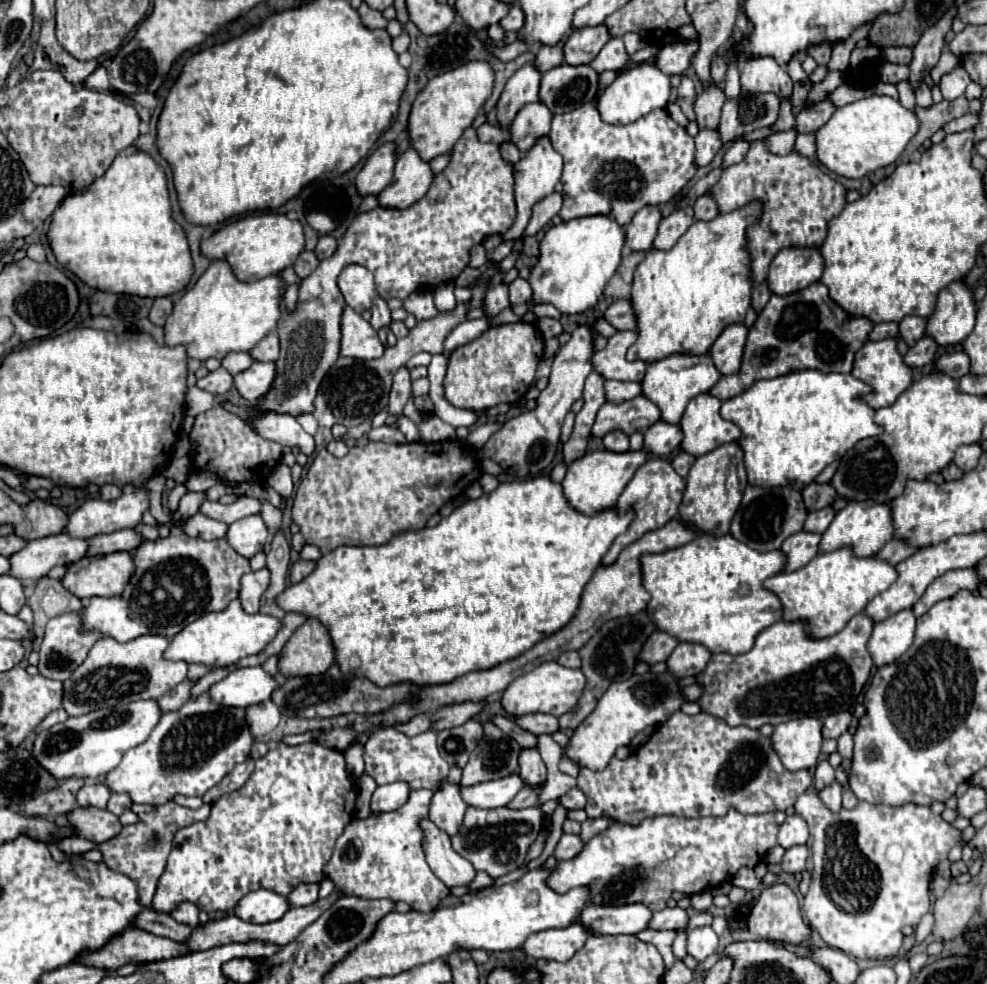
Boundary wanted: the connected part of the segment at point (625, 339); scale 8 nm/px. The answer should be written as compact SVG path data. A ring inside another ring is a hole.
M615 332L603 350L593 352L591 364L597 374L605 380L641 382L647 364L641 360L627 362L627 348L637 340L637 332Z

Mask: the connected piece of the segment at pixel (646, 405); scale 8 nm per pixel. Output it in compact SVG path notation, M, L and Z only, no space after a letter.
M637 396L623 404L605 402L597 412L591 436L603 438L605 434L615 430L621 430L627 436L631 436L633 432L643 434L657 420L659 420L659 408L645 396Z

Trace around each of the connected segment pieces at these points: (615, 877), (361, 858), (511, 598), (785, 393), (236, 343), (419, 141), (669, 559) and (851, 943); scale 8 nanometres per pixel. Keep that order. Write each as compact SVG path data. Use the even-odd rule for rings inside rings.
M731 808L723 818L657 816L647 818L639 826L613 822L609 836L605 830L605 834L589 840L575 858L557 862L547 878L547 886L557 894L587 886L587 904L623 906L639 902L653 912L663 910L673 892L697 894L713 890L723 882L731 882L739 868L755 868L767 850L777 844L777 830L783 820L785 812L743 816ZM607 838L611 842L609 848Z
M415 790L401 808L385 814L373 814L363 820L355 818L345 826L329 862L323 866L323 874L333 880L335 890L341 896L367 900L387 898L393 902L403 900L419 912L435 910L437 904L449 896L449 888L431 872L423 850L421 820L429 818L431 796L433 790Z
M539 476L539 478L525 480L525 482L503 482L493 492L483 494L477 500L467 500L465 504L457 506L447 518L443 518L433 528L407 530L407 532L395 534L383 546L339 546L339 548L335 548L333 552L329 552L317 560L315 570L305 580L301 580L299 584L291 584L289 590L285 588L275 598L275 602L285 612L297 612L297 614L305 614L307 618L317 618L327 628L327 634L335 648L335 662L337 662L337 666L345 668L345 674L363 676L377 686L393 686L393 684L401 684L401 682L409 682L415 686L447 684L467 672L487 670L501 662L513 660L513 658L521 656L523 652L527 652L529 648L533 648L539 640L561 630L575 616L575 612L579 608L581 592L583 592L585 584L589 582L589 578L593 576L595 568L599 566L603 554L609 550L609 546L617 538L617 534L627 530L631 520L633 520L631 512L625 514L623 518L619 518L615 508L603 510L595 516L585 516L585 514L573 510L563 496L561 484L551 482L549 476Z
M803 370L791 372L785 376L777 376L771 380L757 380L745 392L725 400L721 404L721 416L739 426L741 438L739 446L743 448L743 460L747 470L747 482L751 486L787 486L795 484L797 490L803 490L807 484L815 480L817 474L825 466L843 456L849 448L853 448L861 438L871 438L881 434L881 426L873 422L875 410L869 408L859 396L867 394L871 388L853 378L851 374L823 374L819 370Z
M213 260L167 318L167 346L183 344L187 356L201 362L207 358L223 360L229 352L249 352L263 336L277 328L277 318L281 318L281 286L283 280L279 276L267 276L257 282L239 282L225 260Z
M475 60L445 74L439 74L437 78L431 78L427 82L427 86L417 94L411 106L409 124L407 124L409 140L413 142L413 148L419 152L421 160L429 162L431 158L447 154L453 148L457 138L461 138L463 130L473 124L477 112L489 98L493 88L493 78L495 74L491 66L487 62Z
M731 534L715 538L715 536L697 536L693 542L679 546L675 550L667 550L665 554L647 554L641 558L641 576L643 586L651 594L647 604L647 614L657 630L667 632L677 642L703 644L709 652L727 652L727 654L745 654L749 646L753 646L753 638L773 622L781 620L781 602L779 598L763 588L765 578L779 574L785 568L785 554L779 550L773 552L757 552L737 542ZM739 586L749 586L749 596L739 596Z
M809 790L805 794L801 794L795 802L795 812L807 822L809 826L809 840L805 846L809 848L809 858L807 858L807 872L811 874L811 882L809 882L809 892L807 896L803 898L803 916L807 918L807 922L811 924L811 928L825 940L827 946L831 948L837 948L837 950L843 950L845 954L849 956L855 956L855 958L863 958L863 960L877 960L877 958L893 958L899 954L901 946L903 946L903 928L905 926L917 926L921 916L927 914L931 910L929 906L929 884L931 884L931 878L933 878L933 870L935 866L947 858L949 850L961 842L961 832L955 830L949 822L945 822L939 814L933 814L929 806L917 806L917 804L905 804L905 806L885 806L885 804L869 804L869 802L859 802L853 810L847 810L847 808L841 808L839 812L829 812L825 810L823 802L819 800L817 792ZM853 850L859 850L871 864L853 864Z

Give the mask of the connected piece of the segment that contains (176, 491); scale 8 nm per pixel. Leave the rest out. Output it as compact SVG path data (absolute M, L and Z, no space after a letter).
M175 486L175 488L169 492L169 502L167 502L167 506L169 506L169 512L171 512L171 514L175 514L175 512L177 512L179 500L181 500L181 496L183 496L185 492L187 492L187 490L185 490L185 486Z

